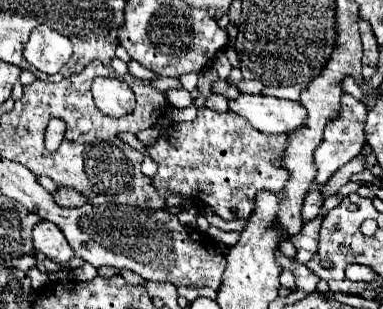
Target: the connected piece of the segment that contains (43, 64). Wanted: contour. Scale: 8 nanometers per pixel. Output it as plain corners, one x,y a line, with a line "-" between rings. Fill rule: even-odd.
39,24
33,29
23,49
23,55
27,63
33,65
37,71
53,75
69,61
71,41
65,35
57,33
55,29

